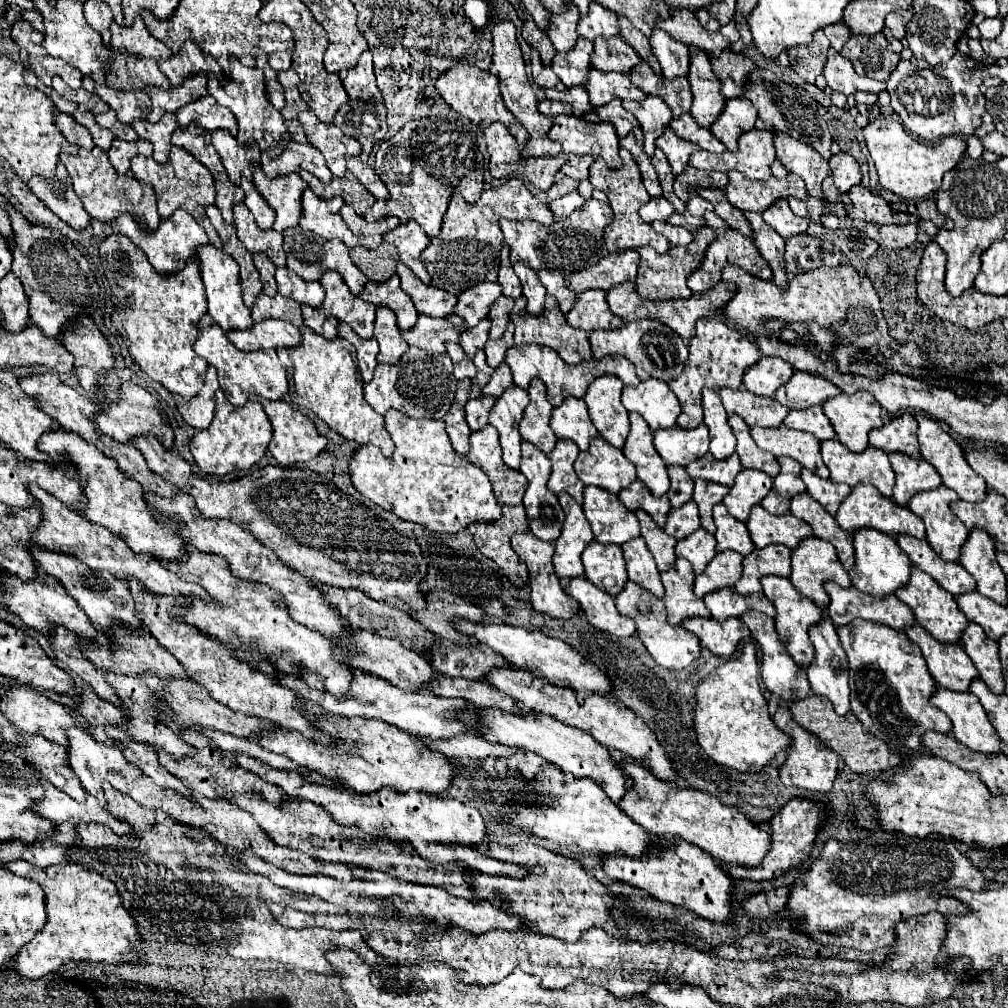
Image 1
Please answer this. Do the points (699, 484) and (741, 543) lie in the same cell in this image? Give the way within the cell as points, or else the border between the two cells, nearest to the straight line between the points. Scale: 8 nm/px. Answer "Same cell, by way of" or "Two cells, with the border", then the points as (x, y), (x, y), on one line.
Two cells, with the border (714, 535), (716, 533), (716, 525), (713, 519), (713, 509), (715, 505), (723, 503)

